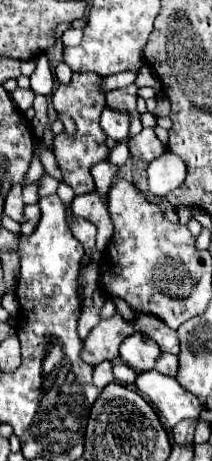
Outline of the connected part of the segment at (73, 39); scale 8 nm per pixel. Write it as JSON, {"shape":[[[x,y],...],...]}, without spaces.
{"shape":[[[67,29],[65,33],[63,33],[63,37],[61,37],[61,41],[63,41],[63,45],[65,47],[75,47],[75,45],[79,45],[81,43],[81,37],[83,37],[83,31],[81,29]]]}

